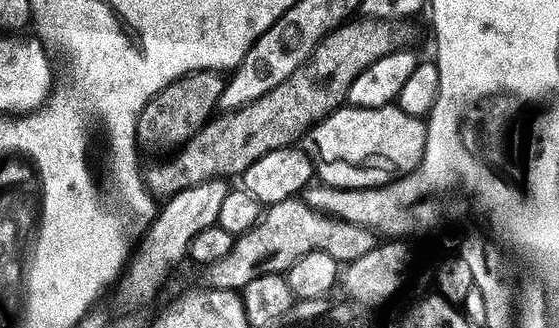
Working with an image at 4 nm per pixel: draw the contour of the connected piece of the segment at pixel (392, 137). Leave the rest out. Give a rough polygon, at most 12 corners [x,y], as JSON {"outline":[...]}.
{"outline":[[345,105],[303,140],[316,178],[361,191],[425,159],[424,118]]}

